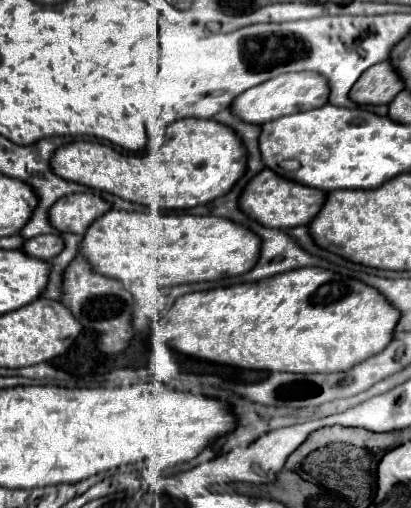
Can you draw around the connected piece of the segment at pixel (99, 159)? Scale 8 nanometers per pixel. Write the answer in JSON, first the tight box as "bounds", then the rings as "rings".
{"bounds":[52,118,244,210],"rings":[[[184,118],[168,126],[166,142],[156,152],[126,156],[94,142],[70,142],[52,154],[52,172],[62,180],[110,192],[134,204],[162,210],[186,210],[224,196],[244,174],[244,148],[234,132],[214,120]]]}

